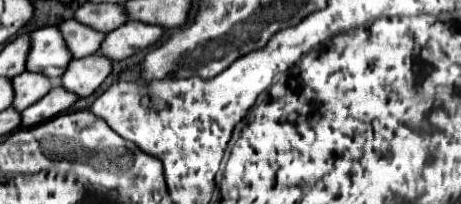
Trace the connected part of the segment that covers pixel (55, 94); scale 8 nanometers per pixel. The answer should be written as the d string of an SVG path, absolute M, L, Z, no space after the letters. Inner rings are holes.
M60 87L50 89L40 101L22 111L22 127L34 127L52 119L58 113L68 111L76 99L78 97L74 97L70 91L60 91Z

